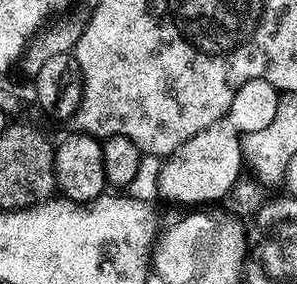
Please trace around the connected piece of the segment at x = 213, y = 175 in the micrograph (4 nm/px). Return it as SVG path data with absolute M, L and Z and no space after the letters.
M252 80L240 87L232 107L212 127L200 131L188 139L177 152L171 154L161 164L158 192L174 203L200 207L202 203L218 201L221 197L229 198L238 185L244 170L241 151L241 139L249 132L261 131L276 119L280 106L279 90L274 89L267 81Z

